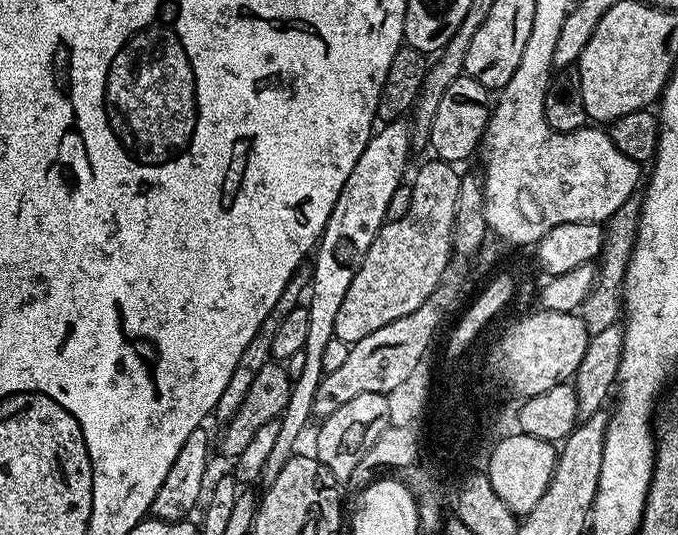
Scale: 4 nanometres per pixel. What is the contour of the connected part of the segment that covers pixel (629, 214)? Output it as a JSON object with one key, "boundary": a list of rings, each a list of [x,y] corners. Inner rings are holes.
{"boundary":[[[632,195],[629,200],[622,202],[622,206],[618,206],[618,210],[614,210],[614,214],[603,225],[604,240],[600,243],[600,255],[598,257],[599,263],[602,267],[599,269],[594,286],[590,290],[590,294],[586,294],[584,305],[578,309],[579,316],[584,319],[584,324],[588,327],[589,337],[594,334],[602,334],[602,330],[614,326],[621,319],[624,271],[628,269],[628,263],[632,257],[632,251],[636,245],[636,231],[638,230],[638,222],[640,221],[640,202],[641,197],[639,195]]]}

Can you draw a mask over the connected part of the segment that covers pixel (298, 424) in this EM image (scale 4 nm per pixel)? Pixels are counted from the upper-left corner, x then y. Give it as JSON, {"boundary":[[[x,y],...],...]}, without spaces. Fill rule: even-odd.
{"boundary":[[[404,118],[390,120],[383,127],[381,132],[380,129],[373,131],[358,162],[354,162],[354,170],[350,170],[350,178],[346,178],[346,186],[342,186],[334,202],[334,210],[324,227],[324,233],[314,249],[316,261],[311,261],[310,264],[312,279],[310,295],[306,300],[310,327],[306,333],[306,346],[303,351],[304,366],[302,374],[294,378],[290,402],[279,419],[278,439],[274,442],[274,450],[270,450],[270,458],[266,458],[262,477],[265,485],[272,484],[282,474],[282,466],[286,466],[288,459],[297,451],[296,443],[299,442],[308,420],[313,419],[314,394],[325,374],[322,370],[322,354],[326,351],[326,342],[335,337],[334,322],[338,322],[338,309],[346,299],[350,282],[354,282],[354,278],[360,275],[360,264],[366,258],[366,250],[370,250],[378,230],[388,220],[388,207],[390,198],[394,198],[394,190],[398,190],[405,183],[404,171],[408,168],[408,155],[414,151],[409,121]]]}

